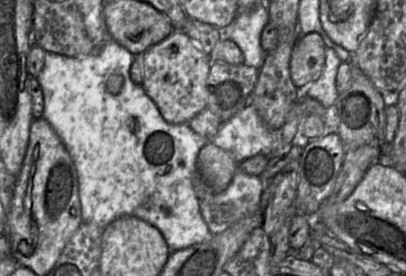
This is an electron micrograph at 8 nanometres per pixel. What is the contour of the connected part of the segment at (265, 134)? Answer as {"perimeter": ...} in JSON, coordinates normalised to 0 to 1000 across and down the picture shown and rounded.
{"perimeter":[[[264,123],[259,152],[249,170],[236,170],[236,188],[200,203],[158,203],[138,192],[113,188],[108,246],[89,279],[108,348],[108,402],[106,424],[121,442],[140,489],[158,518],[170,551],[192,634],[192,692],[200,739],[202,801],[209,808],[236,812],[244,822],[259,822],[288,790],[305,783],[330,783],[355,797],[357,804],[384,822],[401,851],[421,913],[463,899],[473,888],[502,880],[522,866],[525,848],[500,793],[493,764],[490,721],[478,692],[473,667],[473,634],[485,616],[485,572],[493,543],[512,518],[525,518],[564,554],[581,591],[596,591],[611,572],[633,558],[653,558],[667,569],[707,554],[719,522],[700,518],[690,471],[663,464],[640,428],[631,391],[616,373],[569,431],[552,438],[544,449],[534,486],[512,504],[480,482],[461,449],[419,449],[397,420],[384,377],[360,341],[350,312],[333,304],[320,283],[320,246],[335,203],[313,178],[271,138]]]}

